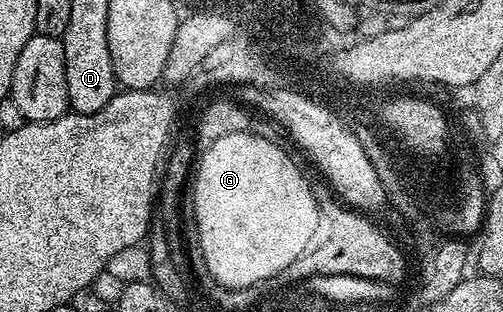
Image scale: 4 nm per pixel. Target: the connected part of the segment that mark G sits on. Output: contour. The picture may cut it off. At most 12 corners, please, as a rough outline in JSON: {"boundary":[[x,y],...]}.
{"boundary":[[234,134],[194,170],[192,214],[217,287],[274,279],[312,197],[279,142]]}

